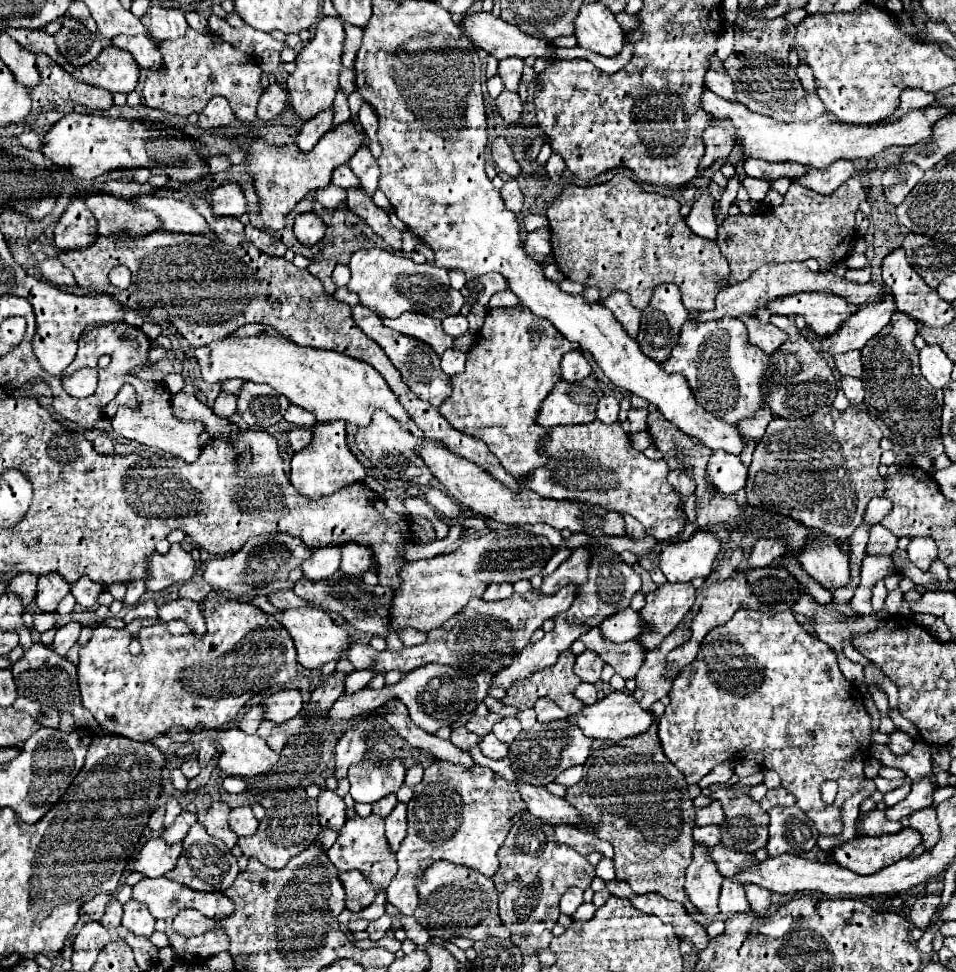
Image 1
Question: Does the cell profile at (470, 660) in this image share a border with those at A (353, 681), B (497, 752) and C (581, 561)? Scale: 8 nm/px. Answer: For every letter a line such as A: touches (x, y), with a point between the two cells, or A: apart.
A: touches (367, 669)
B: apart
C: touches (558, 591)

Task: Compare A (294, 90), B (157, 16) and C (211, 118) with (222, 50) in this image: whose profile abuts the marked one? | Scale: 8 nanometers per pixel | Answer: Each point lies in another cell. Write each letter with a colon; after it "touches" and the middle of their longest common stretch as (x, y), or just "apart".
A: apart
B: touches (175, 38)
C: touches (226, 100)

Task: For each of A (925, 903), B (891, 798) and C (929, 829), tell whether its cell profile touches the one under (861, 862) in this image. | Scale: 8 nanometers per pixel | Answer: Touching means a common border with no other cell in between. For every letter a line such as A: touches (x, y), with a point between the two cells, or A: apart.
A: apart
B: apart
C: touches (918, 832)

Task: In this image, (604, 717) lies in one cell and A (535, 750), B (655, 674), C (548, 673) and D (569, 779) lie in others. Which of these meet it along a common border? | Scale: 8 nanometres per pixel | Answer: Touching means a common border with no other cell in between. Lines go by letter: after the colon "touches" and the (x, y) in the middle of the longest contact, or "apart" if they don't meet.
A: touches (579, 729)
B: touches (639, 704)
C: touches (576, 712)
D: apart

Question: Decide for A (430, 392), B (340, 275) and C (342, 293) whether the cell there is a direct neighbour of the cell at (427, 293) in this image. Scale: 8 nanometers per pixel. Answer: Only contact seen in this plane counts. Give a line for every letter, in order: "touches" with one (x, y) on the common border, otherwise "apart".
A: touches (369, 308)
B: touches (350, 274)
C: touches (354, 292)

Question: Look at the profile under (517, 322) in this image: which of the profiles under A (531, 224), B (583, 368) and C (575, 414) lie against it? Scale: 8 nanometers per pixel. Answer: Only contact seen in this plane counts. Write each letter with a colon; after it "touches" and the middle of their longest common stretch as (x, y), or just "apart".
A: apart
B: touches (561, 360)
C: touches (541, 406)

